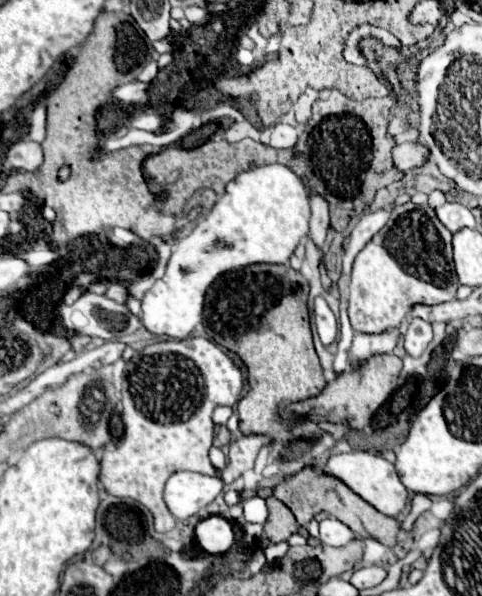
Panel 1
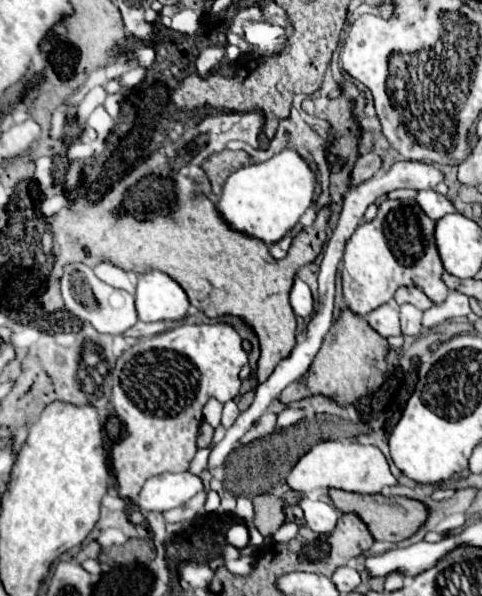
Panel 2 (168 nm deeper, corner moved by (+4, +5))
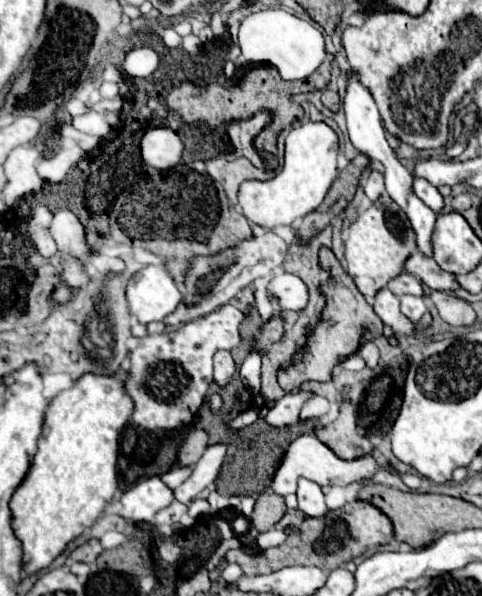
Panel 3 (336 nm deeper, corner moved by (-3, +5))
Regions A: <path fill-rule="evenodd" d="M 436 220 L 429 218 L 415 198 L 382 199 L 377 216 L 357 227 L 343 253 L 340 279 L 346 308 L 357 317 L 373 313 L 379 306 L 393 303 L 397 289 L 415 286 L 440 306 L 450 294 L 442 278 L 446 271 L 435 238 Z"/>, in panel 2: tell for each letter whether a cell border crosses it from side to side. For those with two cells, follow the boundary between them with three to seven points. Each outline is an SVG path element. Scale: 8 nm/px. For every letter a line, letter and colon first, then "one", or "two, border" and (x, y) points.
A: one

